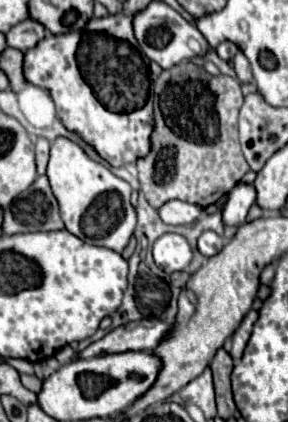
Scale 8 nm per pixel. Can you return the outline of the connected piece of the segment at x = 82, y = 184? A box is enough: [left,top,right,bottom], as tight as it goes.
[48,138,136,252]

